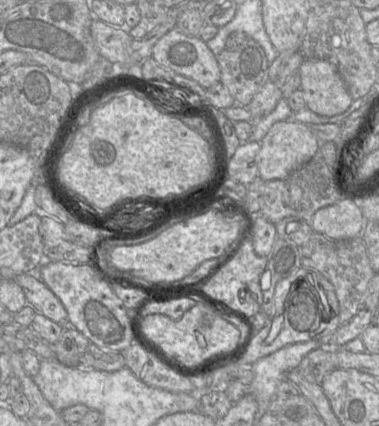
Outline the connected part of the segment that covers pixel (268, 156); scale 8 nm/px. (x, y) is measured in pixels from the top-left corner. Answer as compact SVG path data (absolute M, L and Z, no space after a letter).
M296 121L276 122L260 144L258 176L265 182L287 178L307 164L320 149L320 142L310 130L309 125Z

